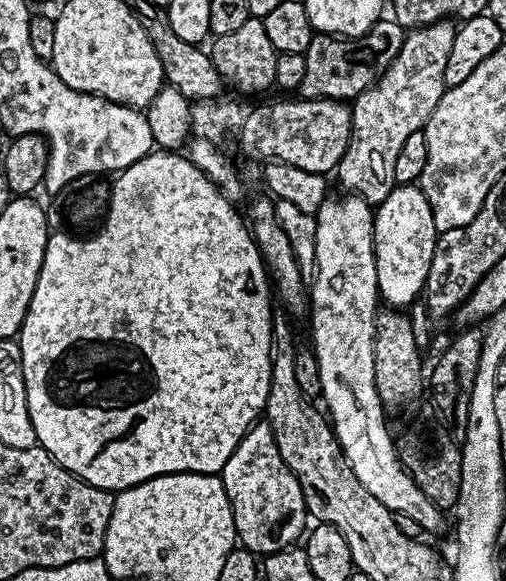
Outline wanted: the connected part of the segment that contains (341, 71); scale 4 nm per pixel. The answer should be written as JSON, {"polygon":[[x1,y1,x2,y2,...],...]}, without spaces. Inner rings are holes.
{"polygon":[[394,20,375,22,362,36,338,38,335,34,316,34,303,54,306,72,298,91,301,98,329,98,335,102,355,100,373,85,380,74,392,63,398,48,404,43,405,27]]}

